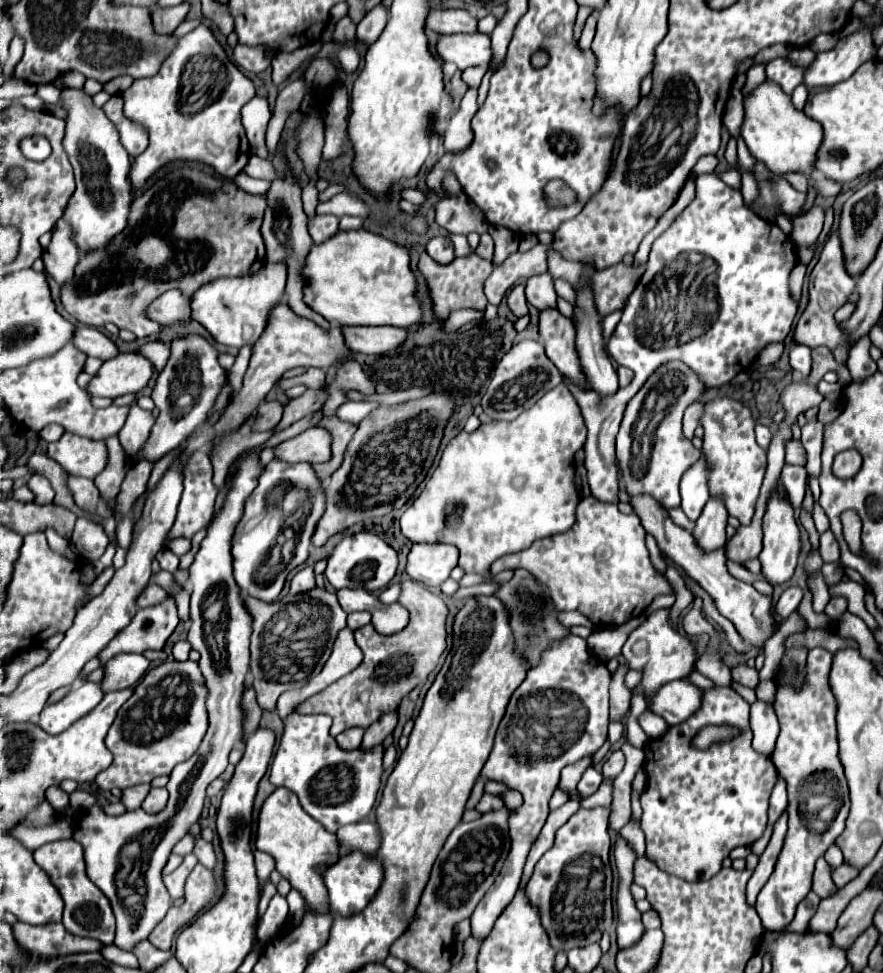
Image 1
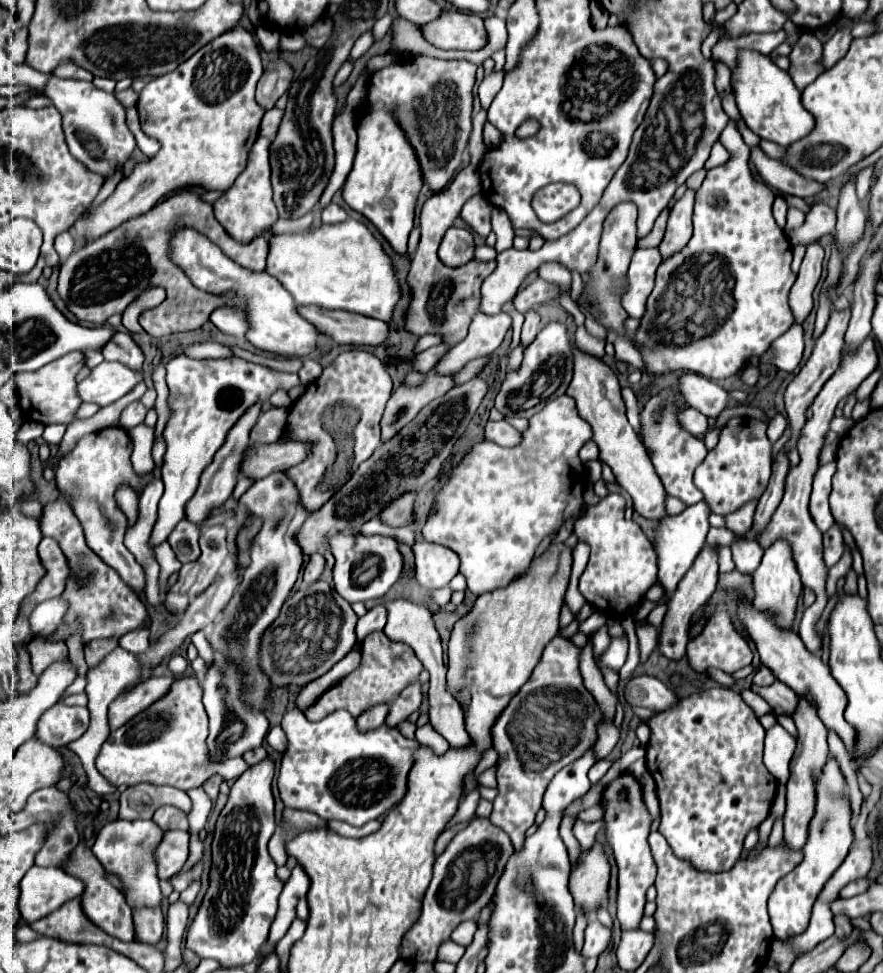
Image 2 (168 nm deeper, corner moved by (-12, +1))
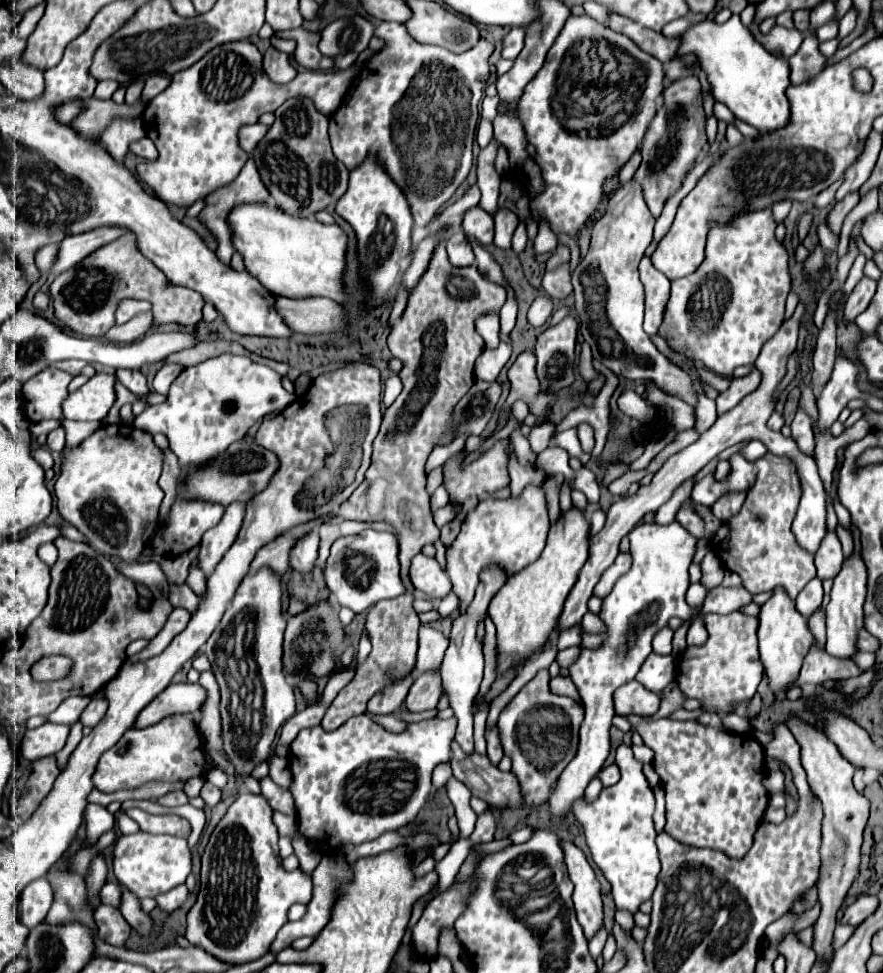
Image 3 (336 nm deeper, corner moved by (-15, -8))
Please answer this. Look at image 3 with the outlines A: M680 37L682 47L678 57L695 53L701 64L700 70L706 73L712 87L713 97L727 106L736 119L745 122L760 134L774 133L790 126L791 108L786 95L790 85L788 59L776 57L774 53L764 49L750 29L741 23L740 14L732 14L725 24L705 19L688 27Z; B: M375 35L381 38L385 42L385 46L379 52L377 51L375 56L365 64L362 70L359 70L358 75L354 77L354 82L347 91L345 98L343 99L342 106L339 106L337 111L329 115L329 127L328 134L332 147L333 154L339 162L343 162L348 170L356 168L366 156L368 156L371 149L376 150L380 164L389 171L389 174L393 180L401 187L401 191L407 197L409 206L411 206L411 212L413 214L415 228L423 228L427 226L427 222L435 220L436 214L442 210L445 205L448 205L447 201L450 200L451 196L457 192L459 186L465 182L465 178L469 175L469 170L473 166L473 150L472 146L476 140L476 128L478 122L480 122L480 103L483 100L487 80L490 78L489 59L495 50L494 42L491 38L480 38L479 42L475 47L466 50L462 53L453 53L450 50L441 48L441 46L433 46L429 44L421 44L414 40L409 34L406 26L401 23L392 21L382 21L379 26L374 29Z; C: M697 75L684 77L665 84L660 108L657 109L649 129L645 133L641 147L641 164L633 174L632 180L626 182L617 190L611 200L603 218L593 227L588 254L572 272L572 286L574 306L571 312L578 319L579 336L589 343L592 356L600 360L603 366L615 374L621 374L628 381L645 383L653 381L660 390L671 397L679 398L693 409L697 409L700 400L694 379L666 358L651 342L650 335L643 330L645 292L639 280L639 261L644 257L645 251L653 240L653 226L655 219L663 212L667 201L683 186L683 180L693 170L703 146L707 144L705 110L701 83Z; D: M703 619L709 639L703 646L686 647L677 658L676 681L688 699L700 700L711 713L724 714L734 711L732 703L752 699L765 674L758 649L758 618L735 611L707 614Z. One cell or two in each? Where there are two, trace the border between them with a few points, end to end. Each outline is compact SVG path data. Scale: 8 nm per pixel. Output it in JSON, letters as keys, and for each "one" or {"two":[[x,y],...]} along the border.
{"A":"one","B":"one","C":{"two":[[631,180],[639,186],[647,209],[654,219]]},"D":"one"}

